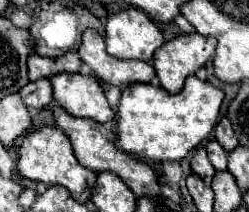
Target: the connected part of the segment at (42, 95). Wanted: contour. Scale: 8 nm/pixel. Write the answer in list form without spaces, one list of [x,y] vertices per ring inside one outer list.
[[[39,79],[39,81],[29,83],[27,87],[23,87],[19,91],[19,95],[27,103],[27,107],[33,107],[33,109],[45,109],[53,101],[51,83],[47,79]]]

